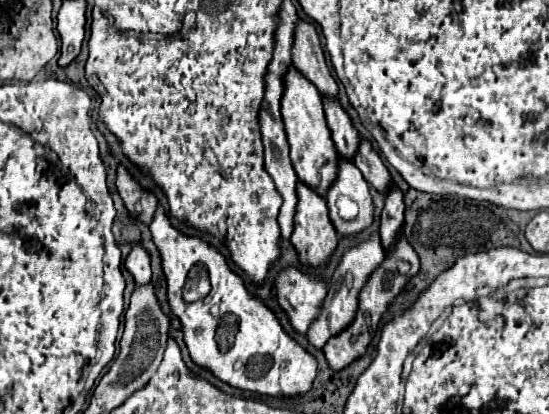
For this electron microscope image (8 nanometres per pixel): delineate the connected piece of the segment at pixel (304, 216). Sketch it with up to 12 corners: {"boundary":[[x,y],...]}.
{"boundary":[[303,183],[291,243],[299,263],[327,265],[339,241],[327,201]]}

